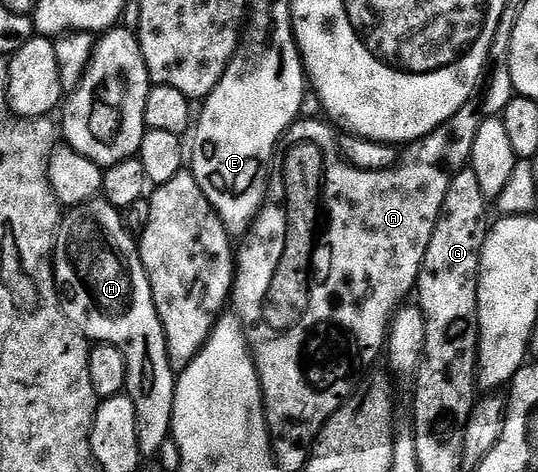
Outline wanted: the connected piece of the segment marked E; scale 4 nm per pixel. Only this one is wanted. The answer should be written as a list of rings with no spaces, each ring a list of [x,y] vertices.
[[[239,42],[234,58],[222,74],[216,89],[201,104],[202,116],[197,116],[192,127],[194,140],[188,143],[188,167],[200,185],[204,197],[218,212],[223,223],[246,225],[259,214],[263,206],[262,195],[254,186],[262,175],[262,166],[270,159],[274,145],[283,138],[287,128],[293,126],[302,111],[302,102],[308,95],[308,76],[302,66],[298,42],[290,45],[244,45]]]

